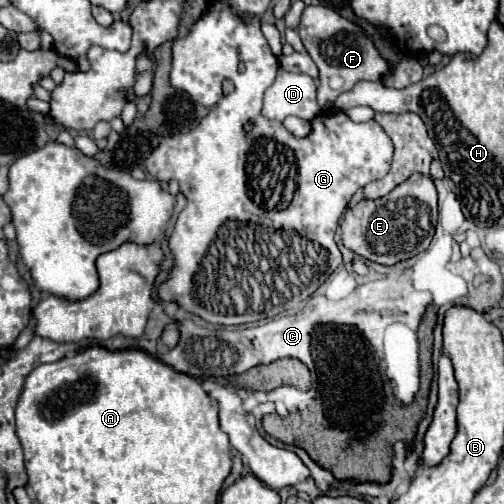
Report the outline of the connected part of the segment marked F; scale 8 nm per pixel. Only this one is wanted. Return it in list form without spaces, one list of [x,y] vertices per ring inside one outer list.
[[[307,6],[301,16],[299,36],[307,54],[319,68],[319,104],[335,100],[341,92],[353,88],[357,80],[381,82],[389,74],[389,62],[381,56],[375,42],[363,32],[363,28],[327,6]]]

